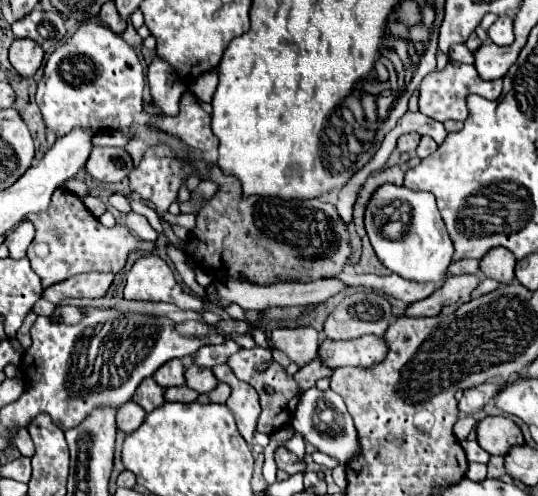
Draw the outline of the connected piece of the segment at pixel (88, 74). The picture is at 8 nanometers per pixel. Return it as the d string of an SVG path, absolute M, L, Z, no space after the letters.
M84 23L48 57L44 75L38 83L36 103L42 111L46 129L62 137L76 127L90 131L130 127L134 117L142 111L142 93L144 71L134 49L106 25Z

